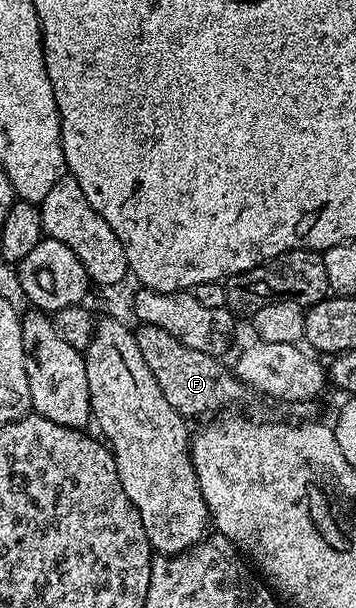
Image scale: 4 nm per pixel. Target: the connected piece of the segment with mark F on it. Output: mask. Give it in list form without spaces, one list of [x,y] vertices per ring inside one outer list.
[[[144,324],[136,327],[139,352],[143,356],[143,364],[151,368],[155,376],[155,384],[167,396],[167,404],[175,408],[186,420],[201,418],[212,410],[221,410],[229,406],[243,391],[242,383],[236,373],[225,371],[221,358],[207,356],[207,352],[199,352],[195,348],[187,348],[171,332],[163,332],[163,328],[155,328]]]

